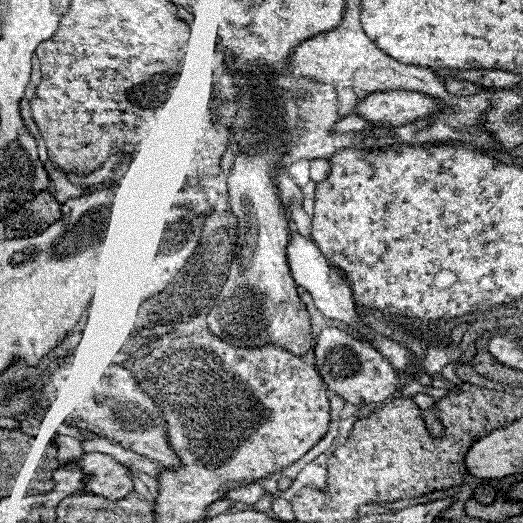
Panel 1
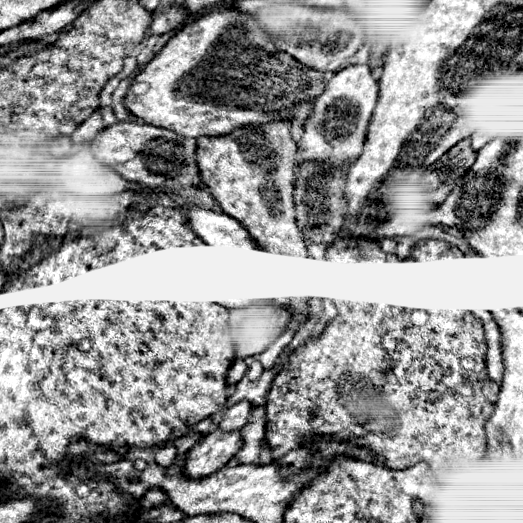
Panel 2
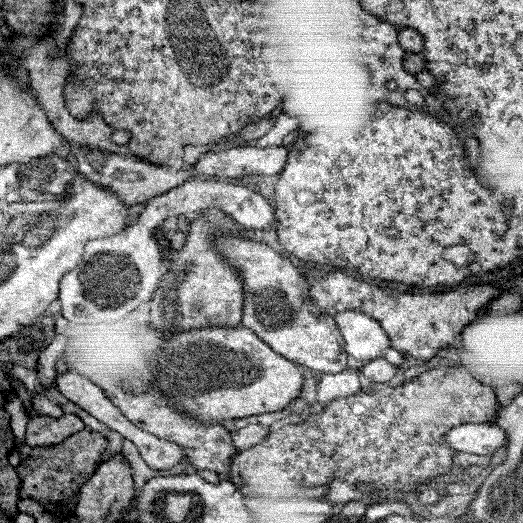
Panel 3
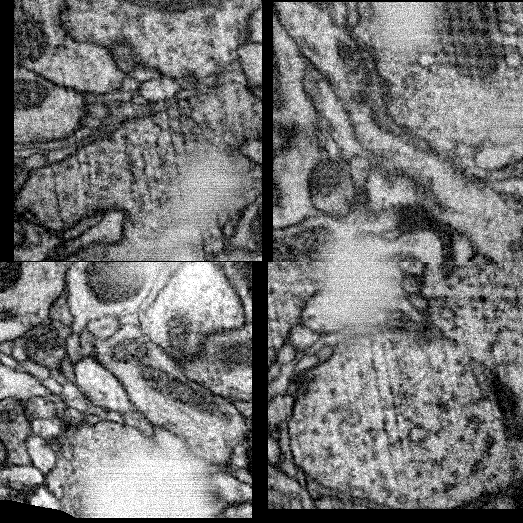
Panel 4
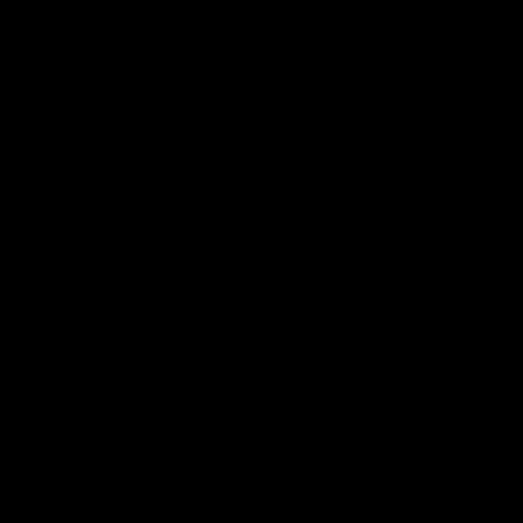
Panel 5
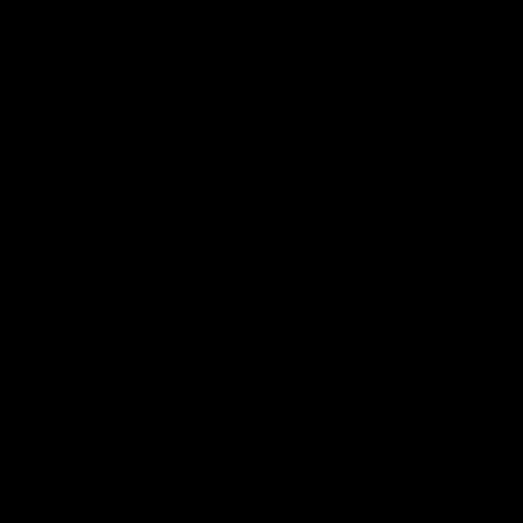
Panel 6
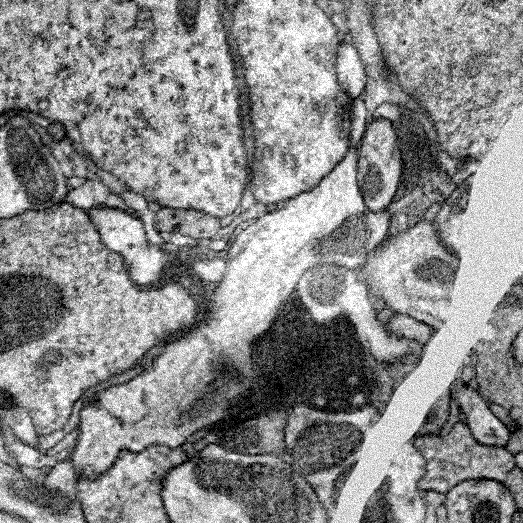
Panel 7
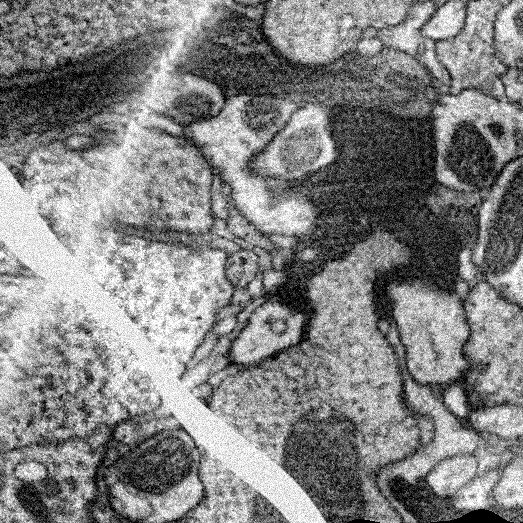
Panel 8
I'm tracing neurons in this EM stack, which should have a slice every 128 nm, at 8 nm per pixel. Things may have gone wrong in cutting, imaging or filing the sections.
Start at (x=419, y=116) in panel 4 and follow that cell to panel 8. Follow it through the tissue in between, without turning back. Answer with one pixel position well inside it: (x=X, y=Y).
(x=305, y=433)

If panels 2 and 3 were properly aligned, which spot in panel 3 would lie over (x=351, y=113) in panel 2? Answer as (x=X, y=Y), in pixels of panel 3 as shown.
(x=93, y=281)

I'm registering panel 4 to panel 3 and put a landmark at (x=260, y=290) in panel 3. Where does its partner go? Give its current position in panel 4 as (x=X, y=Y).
(x=25, y=17)

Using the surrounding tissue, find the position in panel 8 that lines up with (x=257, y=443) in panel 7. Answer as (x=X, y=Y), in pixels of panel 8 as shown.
(x=469, y=220)

